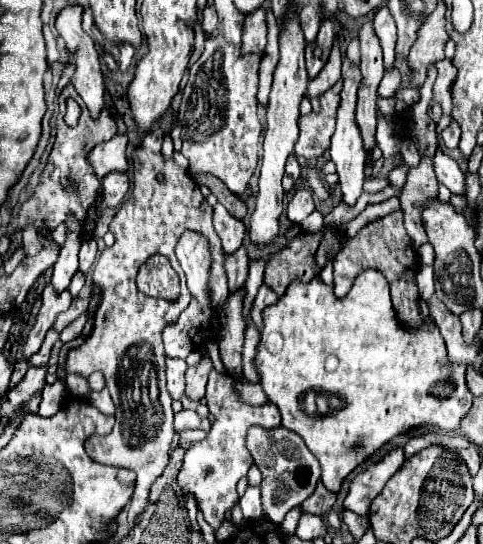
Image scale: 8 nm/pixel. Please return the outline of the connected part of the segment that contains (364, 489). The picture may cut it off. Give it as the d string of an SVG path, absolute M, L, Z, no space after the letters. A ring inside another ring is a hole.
M393 450L381 462L369 466L365 472L355 476L349 494L343 502L343 508L355 514L367 514L373 498L383 490L387 480L401 468L401 464L403 464L403 450Z

